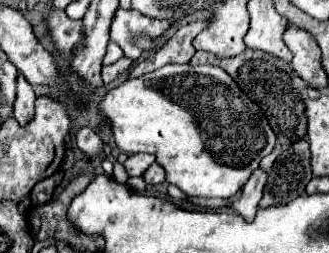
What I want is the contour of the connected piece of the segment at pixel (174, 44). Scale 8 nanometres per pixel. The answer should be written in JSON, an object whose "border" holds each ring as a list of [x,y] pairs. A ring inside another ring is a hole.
{"border":[[[189,19],[179,25],[179,29],[153,53],[145,55],[141,61],[135,63],[131,69],[129,77],[141,77],[145,73],[151,73],[163,65],[169,63],[189,63],[191,57],[195,55],[195,49],[191,41],[195,39],[197,33],[207,29],[209,19]]]}

